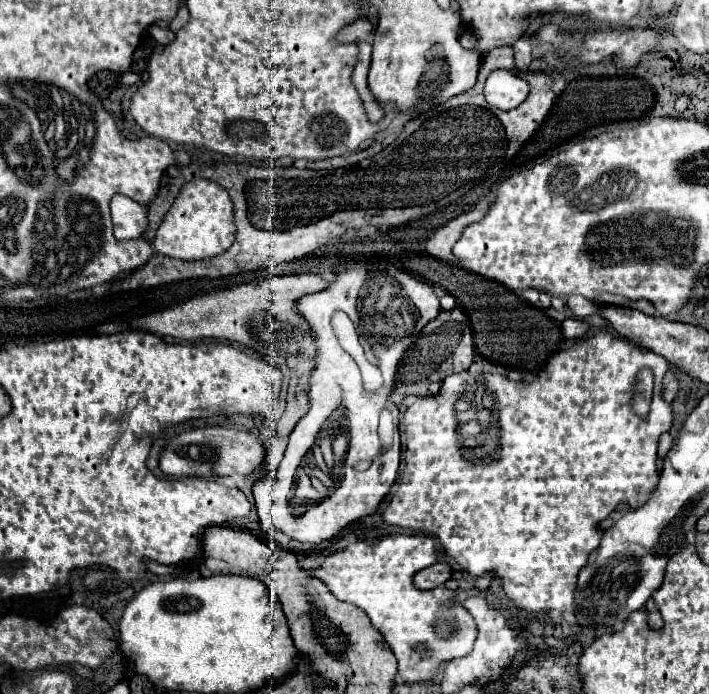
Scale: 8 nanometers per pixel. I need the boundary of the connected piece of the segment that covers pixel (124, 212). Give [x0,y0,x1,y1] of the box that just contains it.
[110,196,146,240]

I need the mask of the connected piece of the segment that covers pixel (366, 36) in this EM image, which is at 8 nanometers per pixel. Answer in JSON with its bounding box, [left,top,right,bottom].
[338,18,374,42]

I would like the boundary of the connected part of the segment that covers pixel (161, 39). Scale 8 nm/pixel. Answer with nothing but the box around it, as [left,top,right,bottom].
[150,26,174,46]

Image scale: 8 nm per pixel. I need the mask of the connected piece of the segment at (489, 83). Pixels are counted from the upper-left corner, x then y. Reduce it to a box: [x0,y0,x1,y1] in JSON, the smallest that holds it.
[484,70,528,111]

